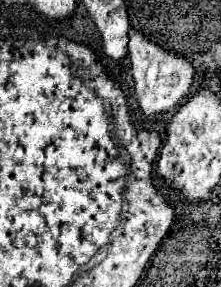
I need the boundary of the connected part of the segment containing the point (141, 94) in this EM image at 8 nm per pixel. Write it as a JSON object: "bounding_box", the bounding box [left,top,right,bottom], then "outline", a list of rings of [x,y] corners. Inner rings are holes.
{"bounding_box":[128,25,194,117],"outline":[[[132,25],[128,29],[128,37],[130,37],[128,57],[132,61],[136,99],[138,99],[138,105],[142,109],[144,117],[154,117],[158,113],[166,113],[166,111],[178,107],[180,103],[184,103],[190,93],[190,85],[194,81],[192,63],[182,55],[162,49],[158,43],[148,39],[140,29],[136,29]]]}

